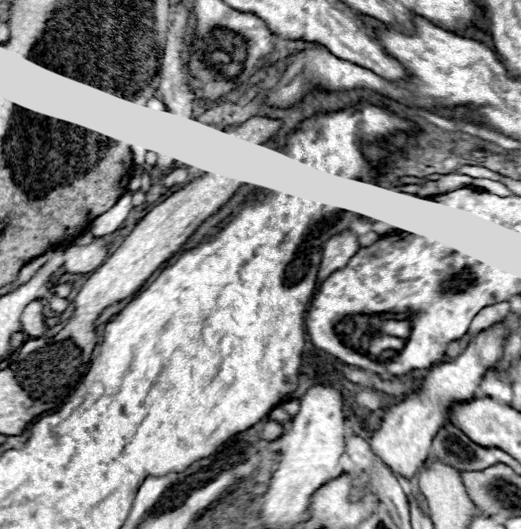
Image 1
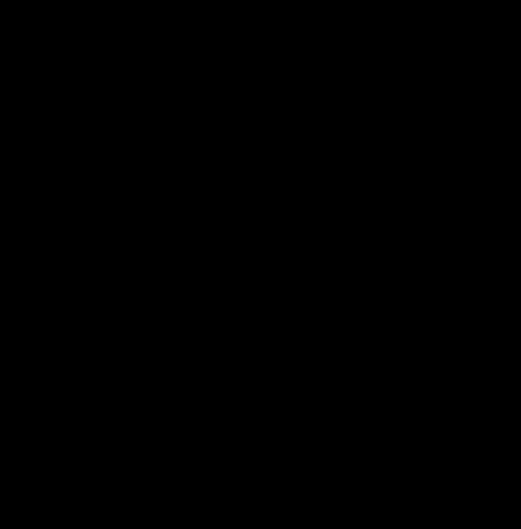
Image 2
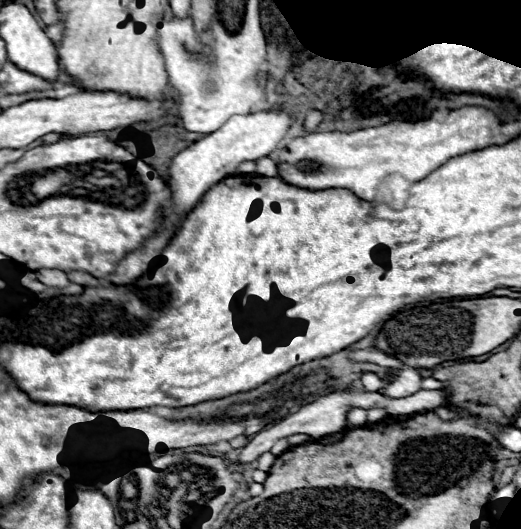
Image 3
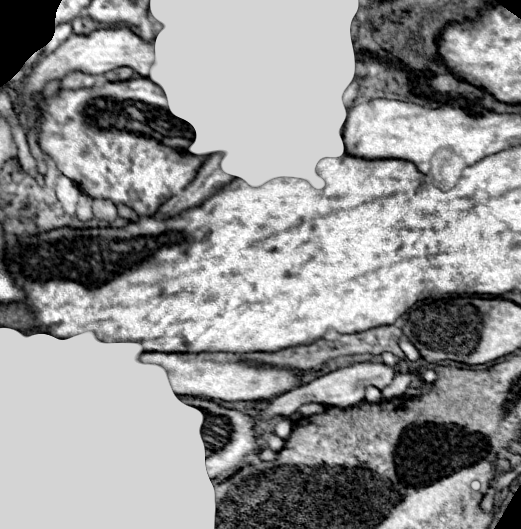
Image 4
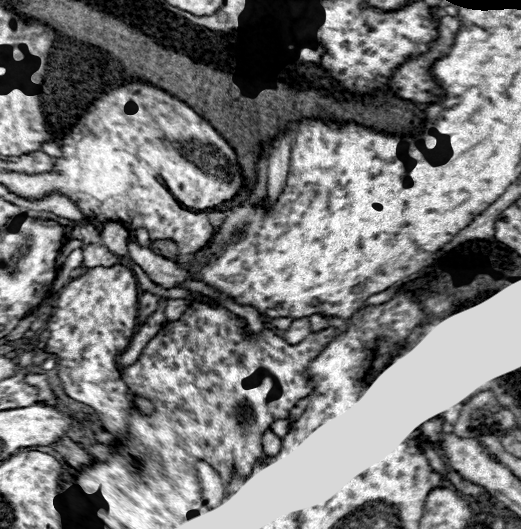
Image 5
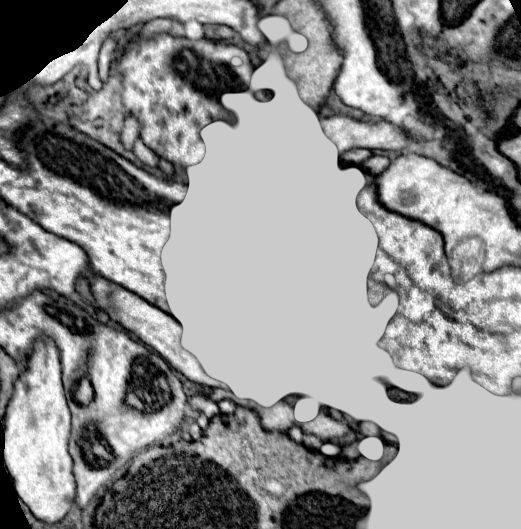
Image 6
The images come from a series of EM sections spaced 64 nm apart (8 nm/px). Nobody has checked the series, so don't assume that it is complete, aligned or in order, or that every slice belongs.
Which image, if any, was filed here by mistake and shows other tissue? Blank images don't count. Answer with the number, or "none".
5

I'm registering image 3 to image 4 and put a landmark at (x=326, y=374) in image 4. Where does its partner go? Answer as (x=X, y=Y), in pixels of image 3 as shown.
(x=300, y=408)

